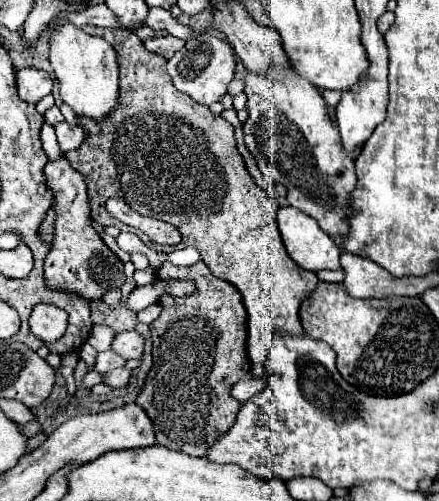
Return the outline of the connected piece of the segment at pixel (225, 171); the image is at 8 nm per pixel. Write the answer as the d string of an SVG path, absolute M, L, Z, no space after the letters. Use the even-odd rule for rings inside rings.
M85 26L83 30L87 34L105 38L115 48L119 72L121 72L119 100L115 110L101 122L95 122L87 116L77 116L81 128L87 132L87 140L81 144L81 148L65 154L73 164L73 168L77 168L85 178L89 206L91 206L91 220L99 222L101 226L117 226L119 230L133 230L135 234L137 232L135 228L125 226L105 210L105 200L121 198L139 214L173 224L181 232L181 242L177 246L171 248L159 246L149 238L145 238L143 232L137 232L137 236L147 246L161 252L171 252L183 246L197 248L209 270L217 278L231 282L239 290L247 310L247 330L249 330L247 352L251 360L251 376L267 378L265 356L269 354L269 334L271 330L303 334L297 310L301 302L317 286L315 272L303 270L301 266L293 264L293 260L289 258L275 222L275 214L279 206L261 186L253 182L251 174L247 172L245 162L235 144L233 126L225 118L213 114L209 106L197 104L187 94L179 92L165 70L167 60L161 56L153 56L151 52L145 52L143 42L137 38L137 34L129 30L111 30L111 28L93 28L93 26Z

